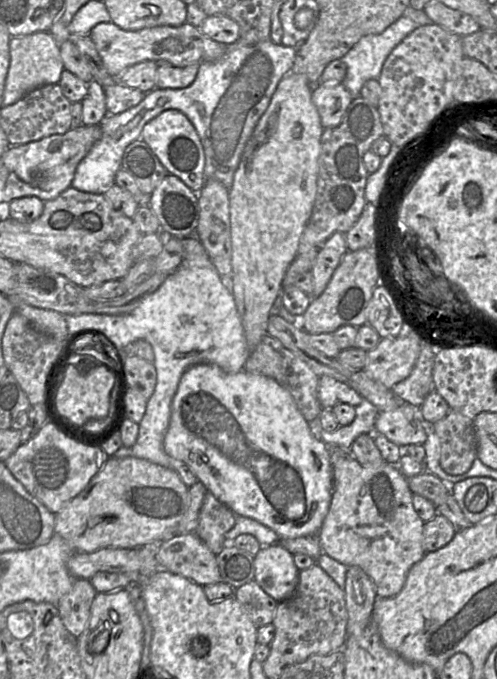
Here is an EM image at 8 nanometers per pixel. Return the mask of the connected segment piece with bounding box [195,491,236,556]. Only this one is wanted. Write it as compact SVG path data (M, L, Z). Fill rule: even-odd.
M207 491L195 534L217 556L225 547L225 535L235 524L236 514Z

